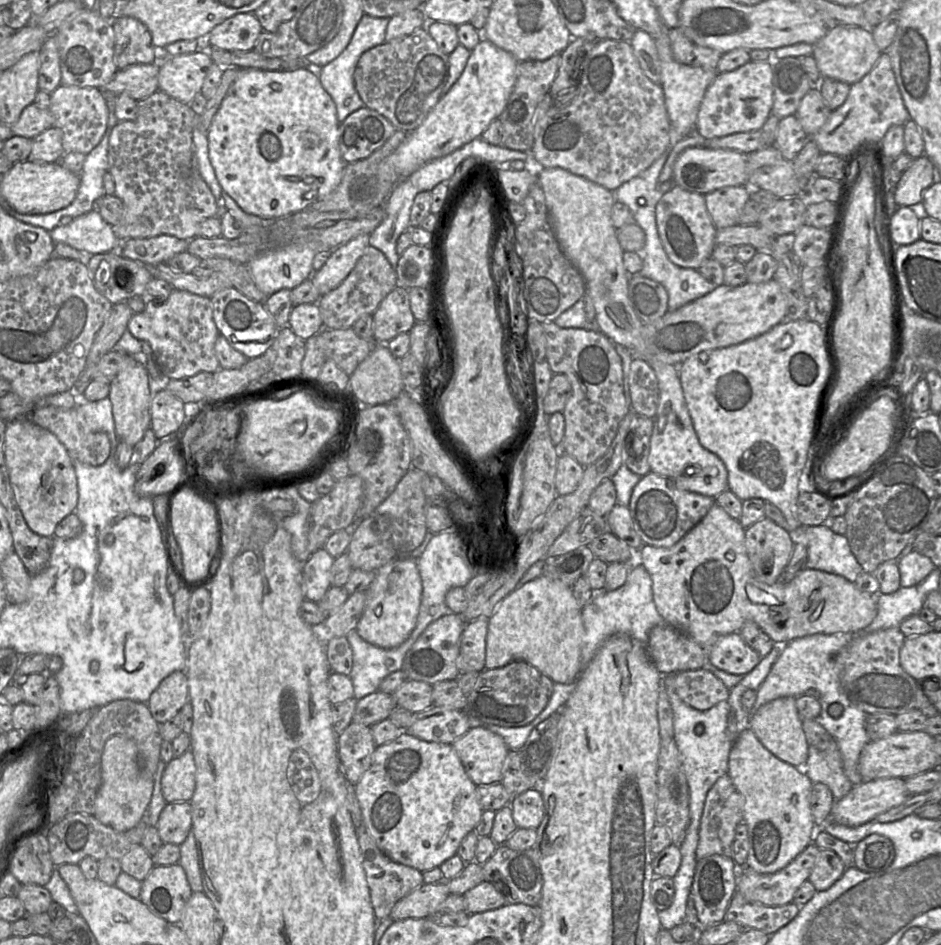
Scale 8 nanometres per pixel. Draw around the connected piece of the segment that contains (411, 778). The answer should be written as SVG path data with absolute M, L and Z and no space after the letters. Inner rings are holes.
M401 731L401 734L395 740L377 746L370 767L356 784L356 795L362 811L364 825L375 840L377 846L393 861L413 867L421 872L440 867L446 860L457 855L461 841L469 832L475 829L483 814L483 809L477 799L477 786L467 775L452 744L427 742L413 736L407 731Z

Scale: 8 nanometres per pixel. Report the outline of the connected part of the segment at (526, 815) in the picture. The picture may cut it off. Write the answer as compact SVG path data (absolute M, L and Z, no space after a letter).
M532 788L512 797L510 807L518 828L537 829L543 820L544 801L539 788Z

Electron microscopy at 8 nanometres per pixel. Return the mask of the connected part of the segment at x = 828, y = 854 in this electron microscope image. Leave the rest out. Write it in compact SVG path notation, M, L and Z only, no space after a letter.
M819 850L808 881L817 891L824 891L843 875L845 869L843 861L834 851Z

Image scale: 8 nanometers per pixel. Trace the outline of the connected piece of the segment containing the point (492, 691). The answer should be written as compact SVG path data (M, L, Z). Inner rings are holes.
M515 660L500 668L481 671L474 688L467 694L466 709L462 711L492 725L503 727L525 726L534 720L546 707L553 692L553 685L554 682L549 677L531 664Z

